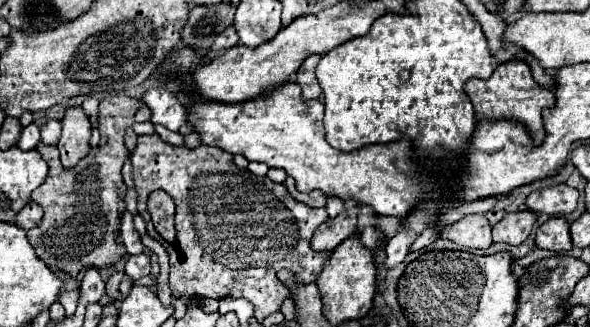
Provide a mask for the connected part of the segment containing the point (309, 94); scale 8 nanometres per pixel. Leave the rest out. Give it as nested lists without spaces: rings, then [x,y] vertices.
[[[311,55],[301,67],[299,71],[295,73],[295,81],[301,85],[303,93],[301,93],[301,99],[303,101],[309,101],[309,99],[319,99],[321,97],[321,87],[319,87],[319,81],[315,77],[315,67],[319,63],[319,55]]]

